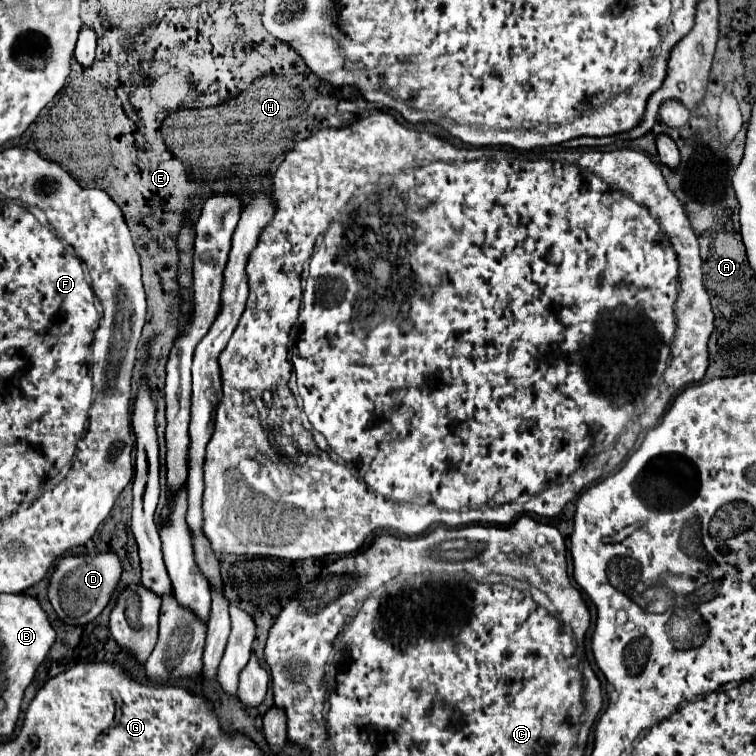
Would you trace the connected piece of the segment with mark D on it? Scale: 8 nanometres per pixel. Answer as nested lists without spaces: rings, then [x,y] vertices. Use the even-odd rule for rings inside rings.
[[[100,553],[94,557],[88,555],[62,557],[50,579],[50,587],[48,587],[50,603],[64,623],[70,625],[90,623],[108,605],[110,595],[114,593],[114,587],[120,579],[120,573],[122,573],[122,565],[114,553]]]

